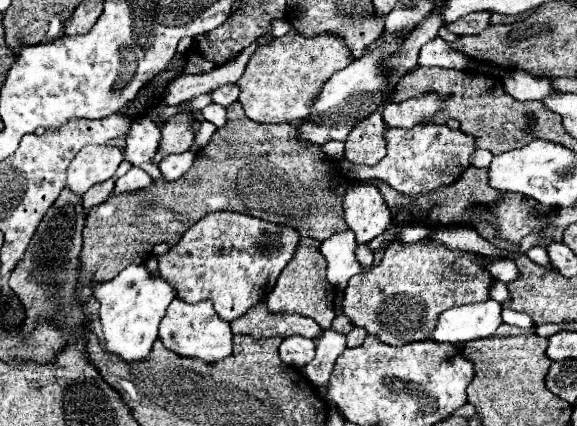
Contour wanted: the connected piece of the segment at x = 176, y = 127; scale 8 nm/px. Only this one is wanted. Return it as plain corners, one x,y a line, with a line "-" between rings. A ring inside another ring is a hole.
182,112
180,116
170,118
162,126
162,140
160,140
160,146
152,158
152,162
156,166
162,162
162,158
166,158
170,154
182,154
182,152
190,150
190,146
194,142
192,128
188,128
190,118
192,118
190,112

